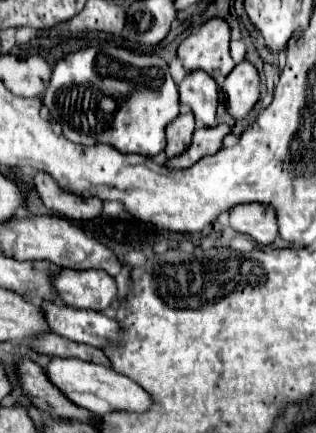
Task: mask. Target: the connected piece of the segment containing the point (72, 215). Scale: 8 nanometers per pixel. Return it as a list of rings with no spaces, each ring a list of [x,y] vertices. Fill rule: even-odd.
[[[37,173],[35,175],[35,189],[39,191],[43,203],[49,209],[61,213],[67,219],[83,221],[83,219],[95,219],[103,213],[103,201],[101,199],[97,199],[97,197],[83,199],[79,195],[67,193],[47,173]]]

